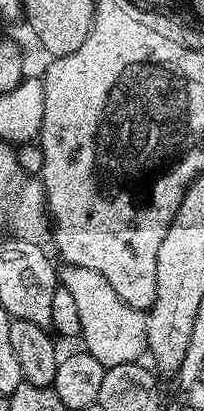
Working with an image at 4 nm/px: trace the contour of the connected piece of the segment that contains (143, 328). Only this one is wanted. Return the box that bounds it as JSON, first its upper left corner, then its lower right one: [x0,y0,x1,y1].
[61,264,147,368]

